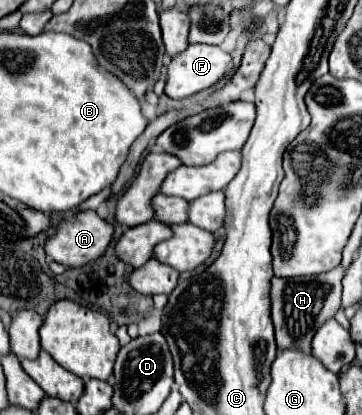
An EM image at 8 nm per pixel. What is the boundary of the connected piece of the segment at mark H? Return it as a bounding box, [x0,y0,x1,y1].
[272,267,346,353]

